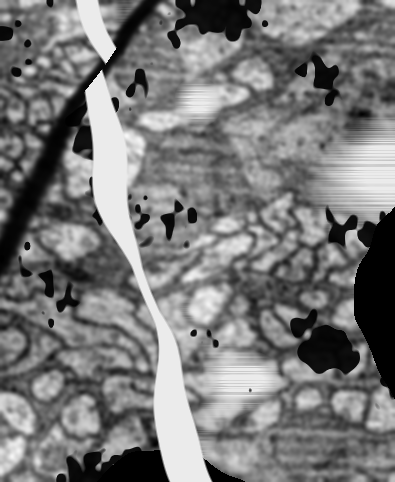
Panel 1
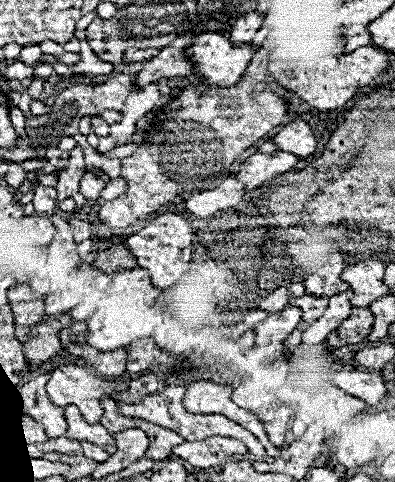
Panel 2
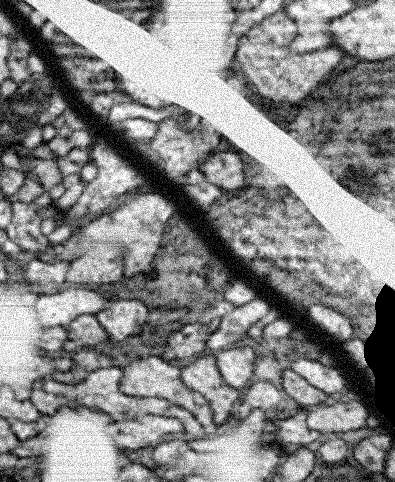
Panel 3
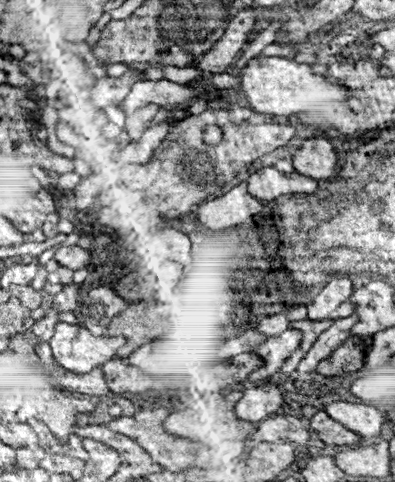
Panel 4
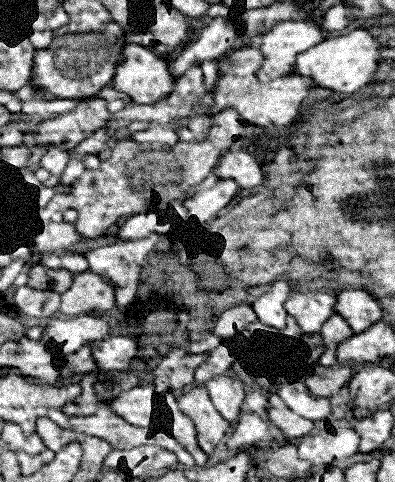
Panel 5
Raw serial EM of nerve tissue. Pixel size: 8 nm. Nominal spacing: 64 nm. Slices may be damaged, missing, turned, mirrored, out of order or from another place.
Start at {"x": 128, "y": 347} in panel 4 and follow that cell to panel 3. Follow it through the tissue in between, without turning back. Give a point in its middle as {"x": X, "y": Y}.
{"x": 102, "y": 264}

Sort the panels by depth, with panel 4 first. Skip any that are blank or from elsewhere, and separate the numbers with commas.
4, 2, 1, 3, 5

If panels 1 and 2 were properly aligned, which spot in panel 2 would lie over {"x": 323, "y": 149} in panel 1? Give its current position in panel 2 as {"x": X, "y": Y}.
{"x": 366, "y": 208}

